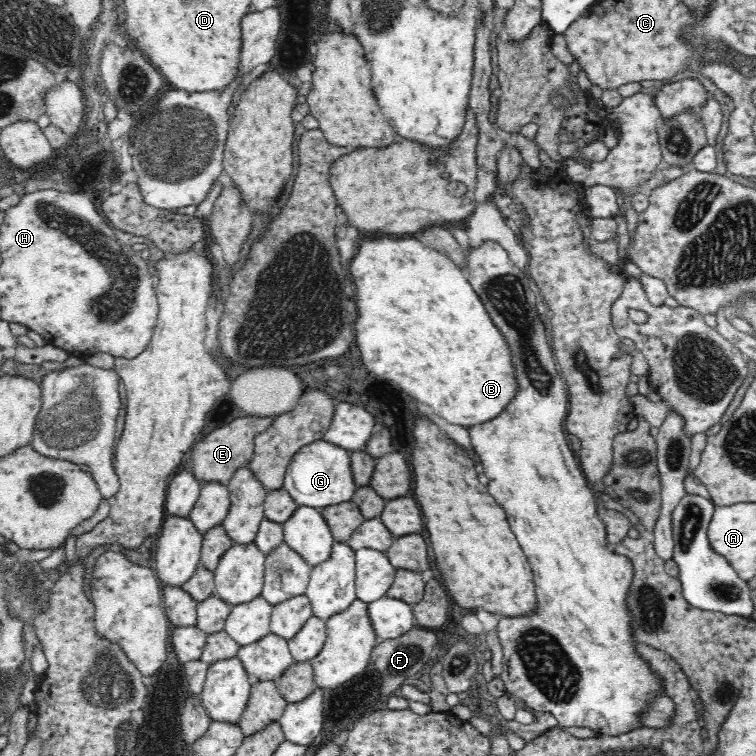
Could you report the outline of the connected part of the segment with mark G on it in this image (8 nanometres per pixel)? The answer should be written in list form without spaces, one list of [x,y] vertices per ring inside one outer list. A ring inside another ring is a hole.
[[[323,440],[306,445],[293,457],[285,474],[283,490],[299,507],[321,509],[350,501],[357,489],[351,471],[350,453]]]

